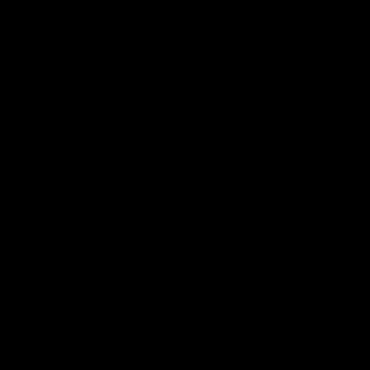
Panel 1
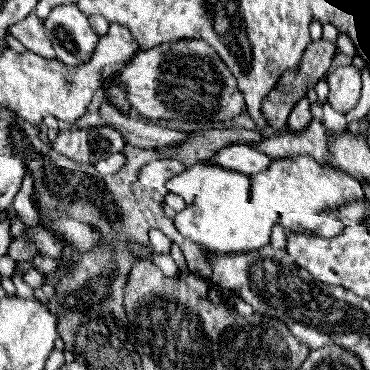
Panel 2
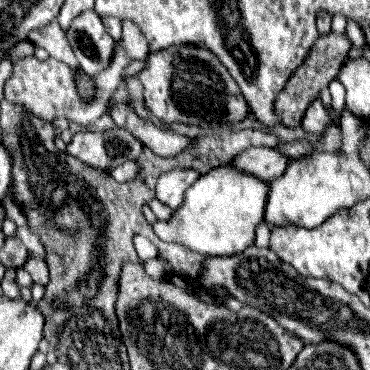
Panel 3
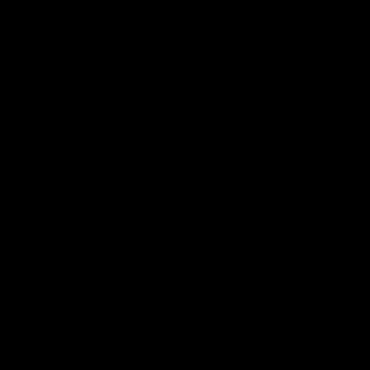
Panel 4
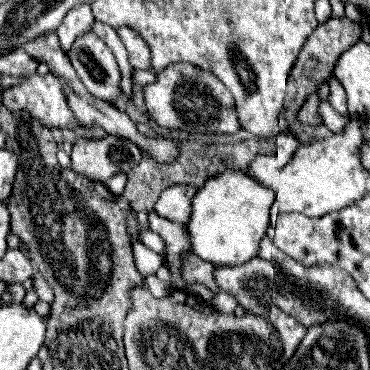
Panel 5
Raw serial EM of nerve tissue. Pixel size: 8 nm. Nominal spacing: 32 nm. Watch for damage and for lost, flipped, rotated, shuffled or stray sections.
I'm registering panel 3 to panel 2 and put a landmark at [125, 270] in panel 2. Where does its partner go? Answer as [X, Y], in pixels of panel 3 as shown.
[110, 270]

